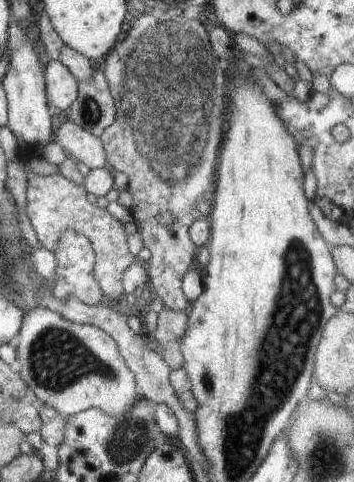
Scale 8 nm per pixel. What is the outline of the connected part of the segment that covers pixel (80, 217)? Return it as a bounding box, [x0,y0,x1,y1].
[26,171,136,301]

